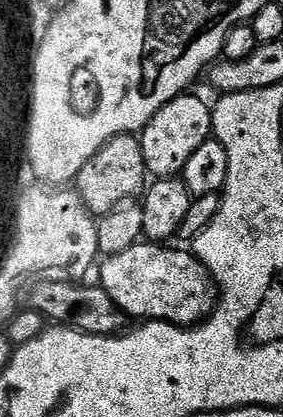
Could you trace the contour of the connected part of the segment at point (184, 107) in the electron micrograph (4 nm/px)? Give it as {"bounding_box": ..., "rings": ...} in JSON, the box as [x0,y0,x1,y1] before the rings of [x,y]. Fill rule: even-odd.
{"bounding_box":[139,95,213,177],"rings":[[[192,95],[179,96],[166,106],[162,106],[162,110],[158,110],[158,114],[154,114],[154,118],[144,127],[144,131],[139,133],[144,165],[153,177],[179,177],[186,162],[190,162],[191,156],[198,151],[198,146],[202,146],[202,142],[206,142],[213,135],[210,104]]]}

